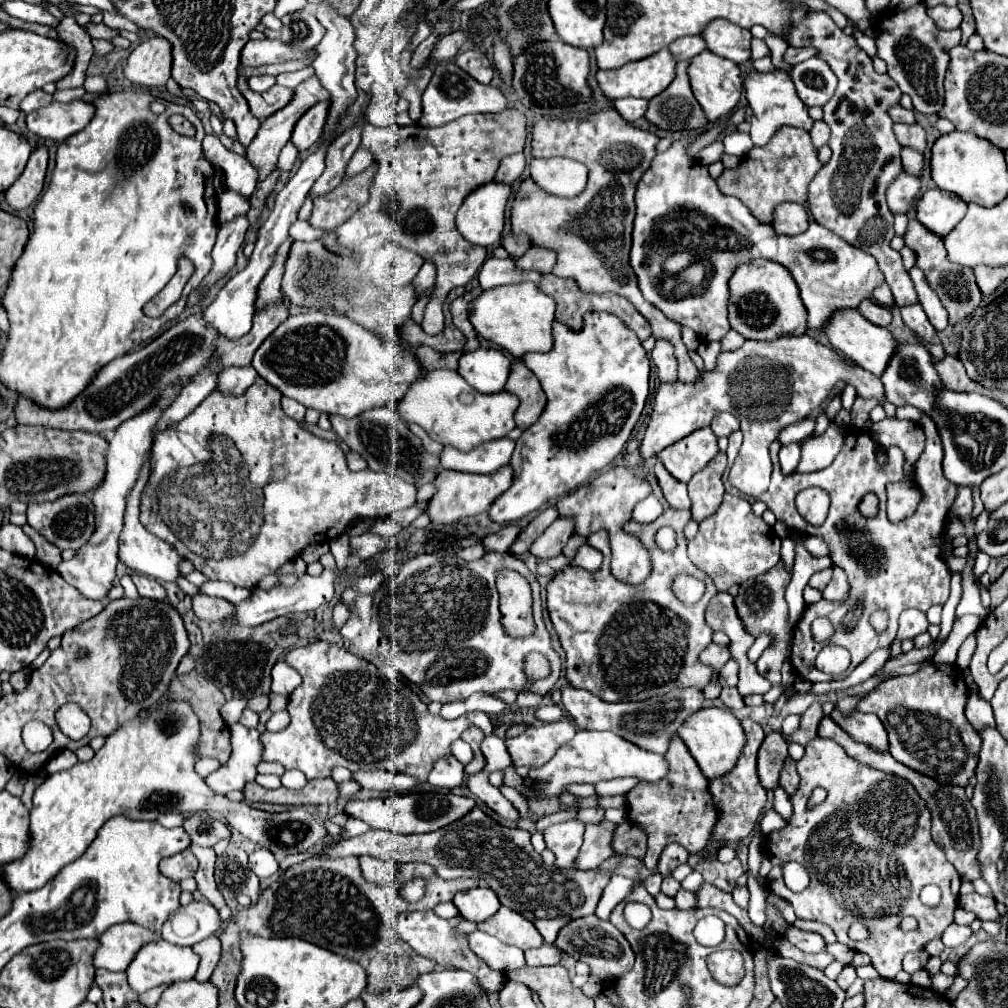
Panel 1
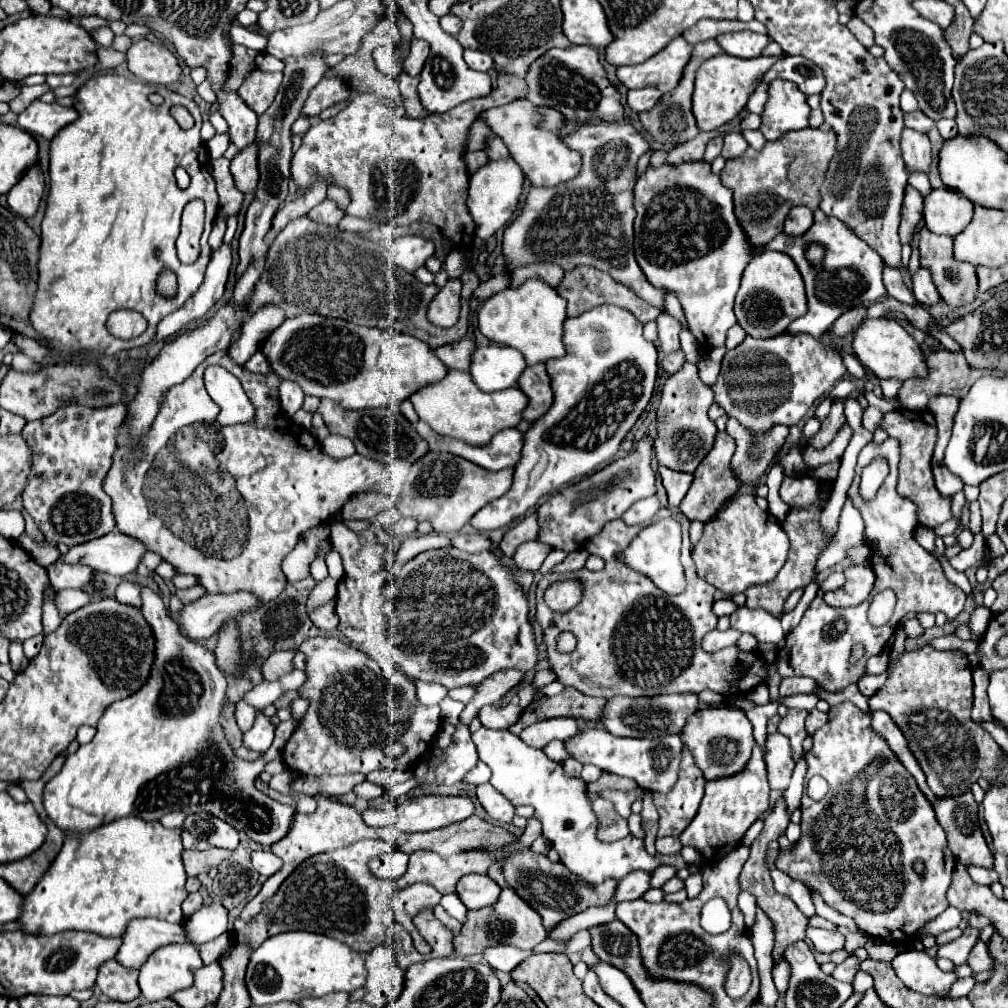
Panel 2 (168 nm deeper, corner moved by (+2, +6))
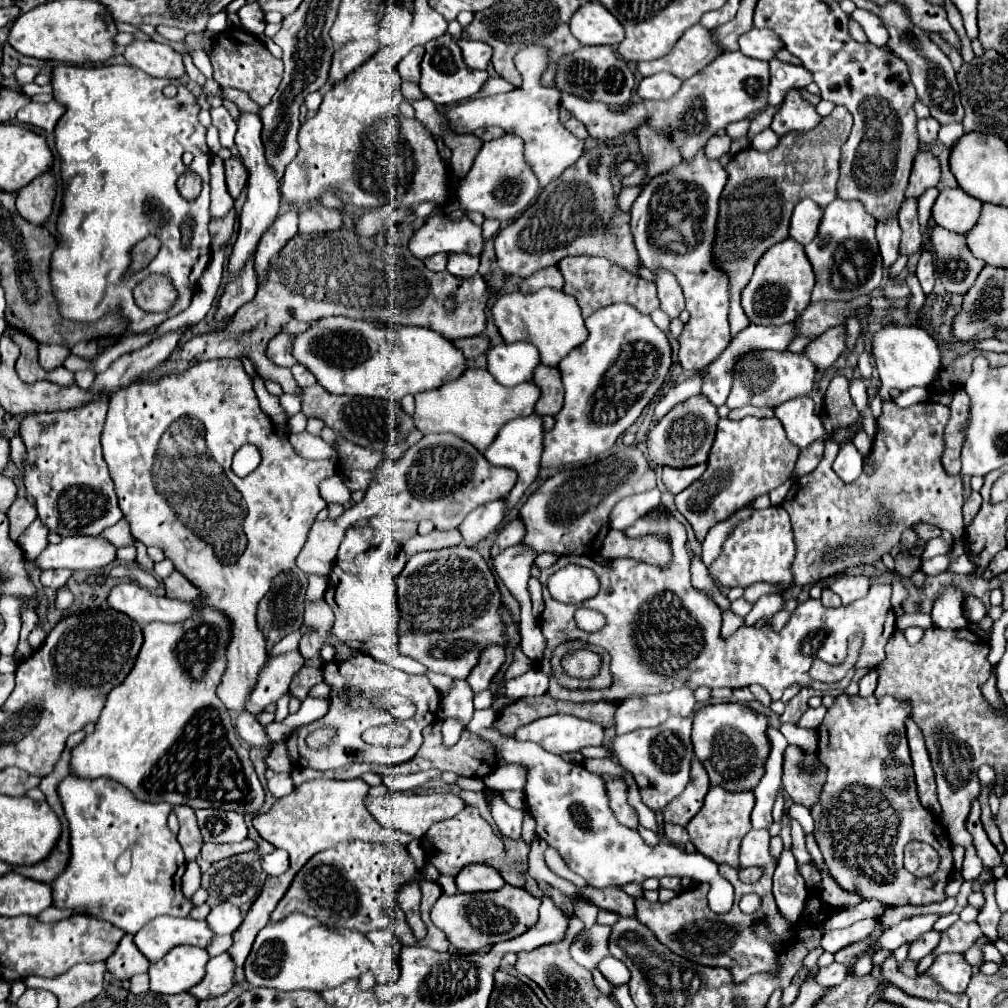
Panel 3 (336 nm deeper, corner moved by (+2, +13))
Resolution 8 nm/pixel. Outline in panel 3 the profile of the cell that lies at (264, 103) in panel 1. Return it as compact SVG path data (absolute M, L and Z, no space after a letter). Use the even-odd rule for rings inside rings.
M228 26L224 32L216 34L216 38L206 54L210 56L210 62L214 68L214 80L218 82L218 86L222 86L222 88L232 86L232 88L244 90L258 106L270 104L272 96L276 94L276 90L282 82L284 64L282 64L282 60L276 60L268 52L268 48L264 46L264 42L260 38L256 38L242 26Z

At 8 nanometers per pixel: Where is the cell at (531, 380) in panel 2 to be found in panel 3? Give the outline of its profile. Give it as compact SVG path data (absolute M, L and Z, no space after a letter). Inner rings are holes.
M540 364L532 382L538 384L538 388L542 390L542 396L536 404L536 414L556 416L564 406L564 386L562 386L560 370Z

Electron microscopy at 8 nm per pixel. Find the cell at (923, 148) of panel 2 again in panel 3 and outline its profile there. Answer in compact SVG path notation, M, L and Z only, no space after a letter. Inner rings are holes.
M920 152L914 160L910 182L906 186L906 198L920 198L928 188L936 186L940 180L940 164L934 154Z

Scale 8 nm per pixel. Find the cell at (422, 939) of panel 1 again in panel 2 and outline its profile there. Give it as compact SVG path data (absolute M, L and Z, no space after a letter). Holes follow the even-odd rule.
M414 883L414 885L410 885L402 891L396 891L392 895L392 907L396 913L396 921L410 933L416 951L422 955L428 955L432 949L422 939L422 935L416 931L412 919L422 909L434 909L438 905L440 897L442 895L432 885L426 885L426 883Z

